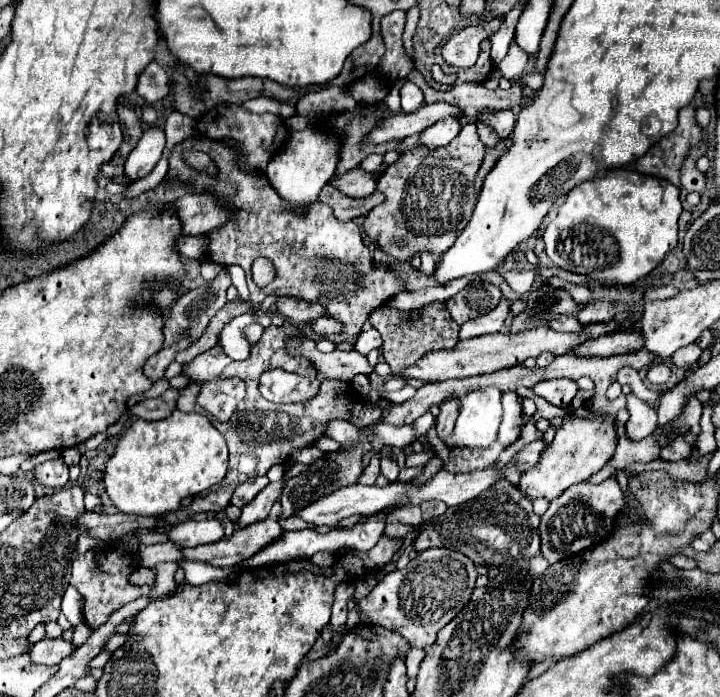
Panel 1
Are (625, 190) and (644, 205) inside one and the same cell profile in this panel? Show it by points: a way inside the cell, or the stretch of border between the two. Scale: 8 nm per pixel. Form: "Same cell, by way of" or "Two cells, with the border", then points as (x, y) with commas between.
Same cell, by way of (638, 191), (645, 199)

